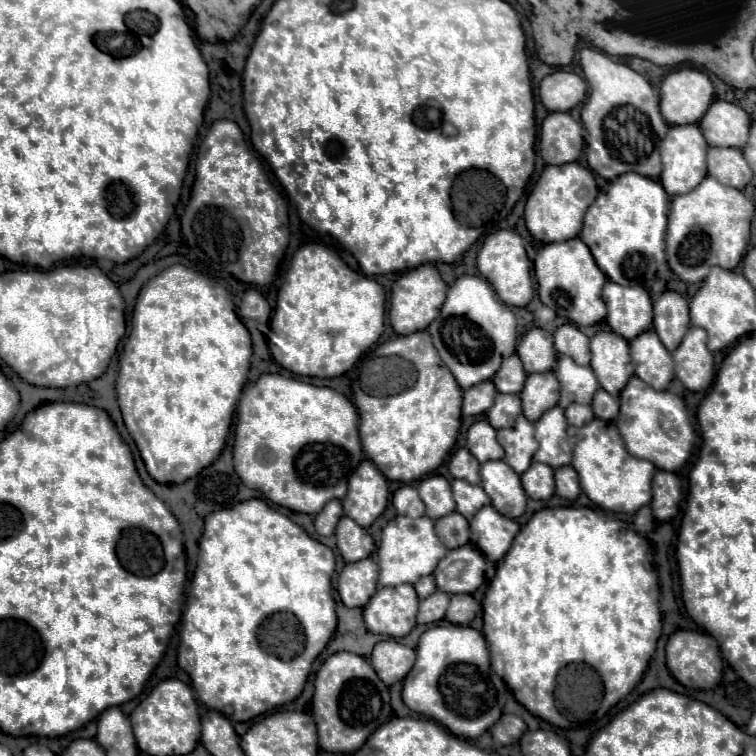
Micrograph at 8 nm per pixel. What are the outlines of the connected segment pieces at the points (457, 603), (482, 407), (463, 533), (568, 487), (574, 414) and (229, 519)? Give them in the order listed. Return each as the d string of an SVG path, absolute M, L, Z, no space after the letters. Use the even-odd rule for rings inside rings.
M468 594L450 596L450 606L448 606L448 612L446 612L446 620L452 622L452 624L458 624L458 626L468 626L474 620L478 608L480 608L480 604Z
M486 380L486 382L480 382L468 390L464 390L464 404L462 404L462 414L464 416L478 416L478 414L484 414L494 398L496 398L496 386Z
M460 512L446 514L444 518L438 518L434 524L436 524L436 534L446 548L460 548L470 542L468 520Z
M562 466L554 472L554 476L556 476L556 494L566 500L576 500L580 494L576 470L572 466Z
M570 404L566 408L566 418L568 418L568 424L570 426L584 426L584 424L588 424L588 422L594 420L594 414L592 414L592 408L590 406Z
M256 498L246 500L246 502L240 502L232 508L218 510L218 512L212 512L210 516L206 516L204 534L199 540L196 572L194 572L194 578L191 579L190 592L181 618L182 631L178 650L178 666L190 674L196 698L202 704L206 704L208 708L222 712L232 722L252 720L252 718L256 718L256 716L260 716L276 706L282 706L282 704L296 700L306 684L312 662L326 648L328 640L332 638L332 634L336 630L336 610L334 610L334 598L332 598L332 574L334 574L335 569L334 552L328 546L320 544L318 540L312 540L288 516L270 508L262 500L256 500Z

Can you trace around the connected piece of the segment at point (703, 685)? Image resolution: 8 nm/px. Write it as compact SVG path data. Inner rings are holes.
M678 630L668 638L666 644L666 664L672 676L686 688L712 690L722 676L722 656L716 640L710 634L698 634L692 630Z

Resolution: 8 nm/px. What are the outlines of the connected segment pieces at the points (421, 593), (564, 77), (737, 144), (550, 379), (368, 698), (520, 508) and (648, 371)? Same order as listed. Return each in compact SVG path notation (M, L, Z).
M424 576L420 578L420 582L414 586L416 592L418 592L418 598L428 598L428 594L432 594L436 590L436 582L434 582L434 576Z
M558 70L540 82L540 98L550 112L570 112L584 100L584 96L586 82L574 72Z
M716 100L700 120L700 130L710 146L742 148L748 140L750 118L740 106Z
M552 372L548 374L528 374L524 390L520 392L522 398L522 414L536 422L546 410L558 404L560 386Z
M352 652L332 654L314 680L312 716L318 726L318 744L326 752L352 754L364 746L368 736L392 718L388 686L380 682L368 658Z
M488 460L480 468L480 486L492 500L492 506L508 518L518 518L526 510L526 494L520 476L504 460Z
M654 330L640 334L630 342L630 356L636 368L636 376L656 390L666 390L672 380L672 356L656 338Z

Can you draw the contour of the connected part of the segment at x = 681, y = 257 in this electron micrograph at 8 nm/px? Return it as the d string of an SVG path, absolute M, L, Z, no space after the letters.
M706 176L700 186L688 194L672 198L666 230L666 258L672 272L684 282L702 282L708 276L708 266L732 270L742 260L750 242L750 224L754 204L740 190L716 182Z

